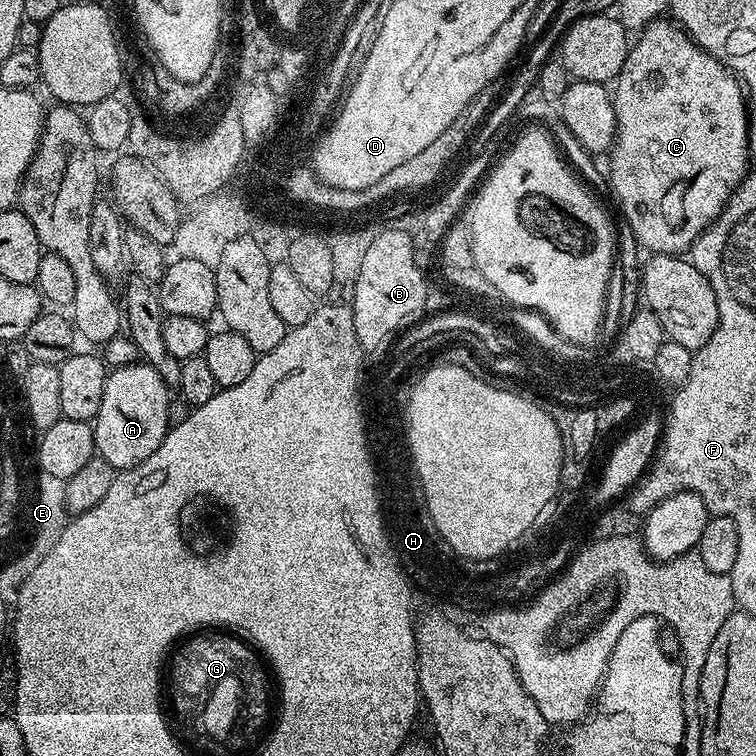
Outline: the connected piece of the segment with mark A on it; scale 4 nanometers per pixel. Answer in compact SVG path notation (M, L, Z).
M145 362L113 367L106 378L106 390L102 390L102 406L98 406L98 414L94 421L96 430L96 451L99 459L114 470L133 468L139 464L144 464L154 450L162 442L162 438L170 427L167 420L167 406L170 399L170 391L166 382L154 366Z

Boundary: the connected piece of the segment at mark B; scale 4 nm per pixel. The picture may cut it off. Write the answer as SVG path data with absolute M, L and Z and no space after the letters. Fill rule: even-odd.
M389 226L385 232L376 232L363 261L356 284L352 286L350 307L354 314L357 344L379 347L379 343L395 331L401 323L413 325L425 315L426 298L430 289L424 281L421 261L416 259L412 235L409 231Z

